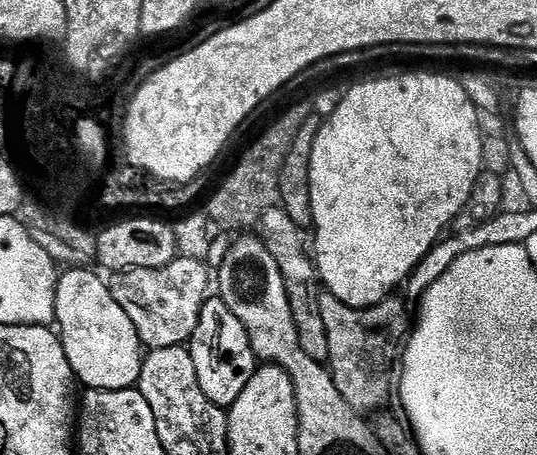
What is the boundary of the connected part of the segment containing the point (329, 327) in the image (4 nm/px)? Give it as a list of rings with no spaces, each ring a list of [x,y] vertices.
[[[324,290],[320,294],[321,321],[325,321],[325,333],[329,337],[327,363],[333,381],[355,411],[368,413],[374,407],[388,406],[386,391],[389,389],[389,370],[397,351],[397,342],[406,327],[404,312],[408,304],[402,298],[388,297],[375,307],[350,307],[333,293]]]

